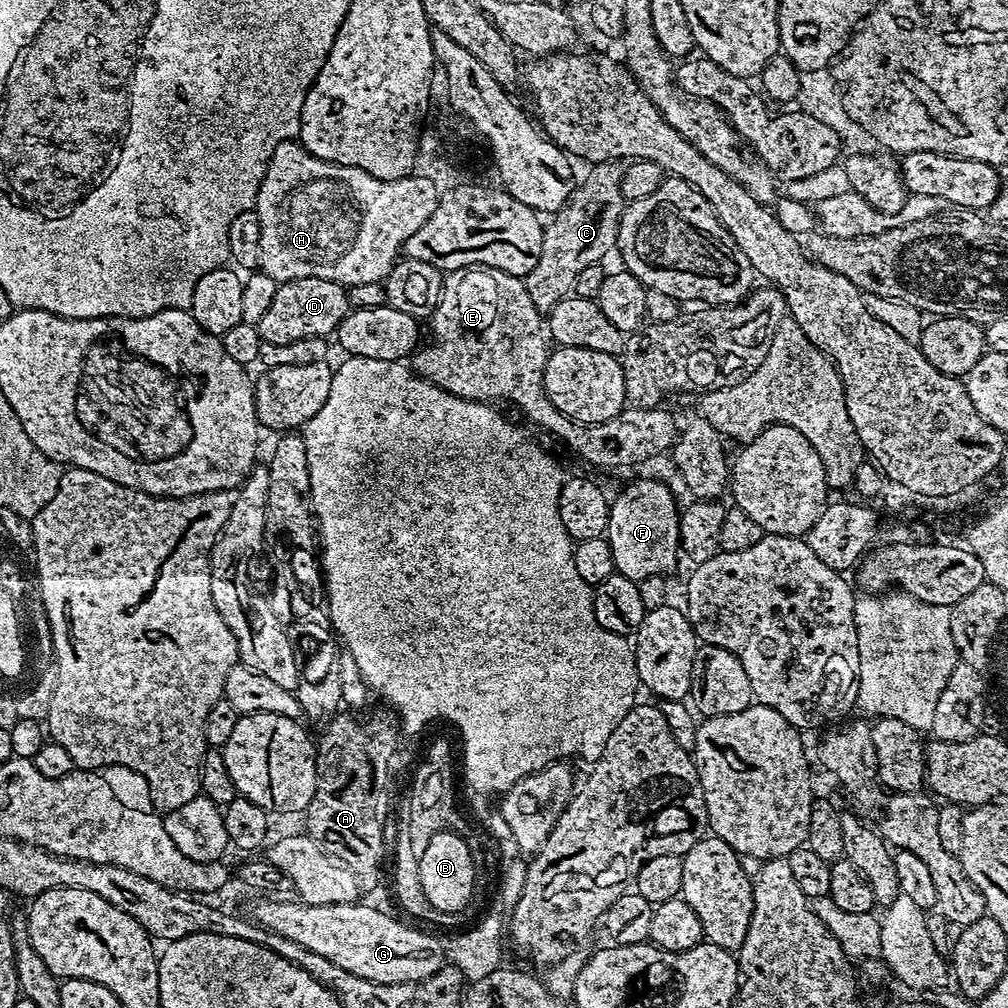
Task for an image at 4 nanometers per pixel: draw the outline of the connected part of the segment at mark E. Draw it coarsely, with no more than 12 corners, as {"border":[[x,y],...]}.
{"border":[[444,276],[416,375],[505,400],[592,468],[667,453],[664,406],[580,424],[544,393],[549,349],[521,277]]}

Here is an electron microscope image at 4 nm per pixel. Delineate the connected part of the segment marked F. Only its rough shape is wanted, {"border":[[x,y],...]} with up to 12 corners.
{"border":[[660,480],[610,500],[606,539],[626,578],[678,559],[680,512]]}

